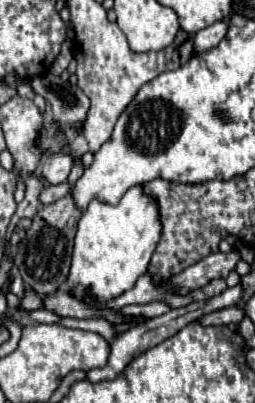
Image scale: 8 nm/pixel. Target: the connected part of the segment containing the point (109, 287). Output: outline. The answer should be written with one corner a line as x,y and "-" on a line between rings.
141,185
131,187
117,205
93,199
79,219
67,277
69,291
87,303
105,303
123,295
147,271
159,235
161,221
155,199
145,195

